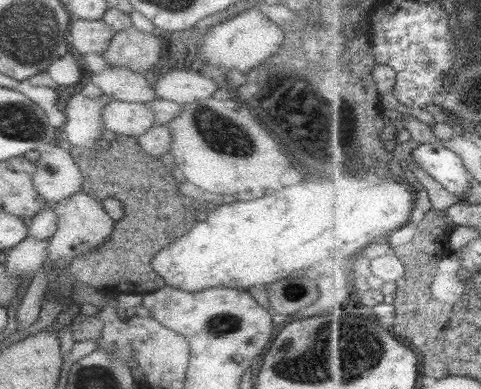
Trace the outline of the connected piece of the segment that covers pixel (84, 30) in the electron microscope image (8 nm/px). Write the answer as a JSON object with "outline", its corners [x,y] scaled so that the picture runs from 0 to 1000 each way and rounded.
{"outline":[[[156,49],[143,72],[146,123],[177,144],[181,136],[216,139],[239,82],[214,51]]]}

